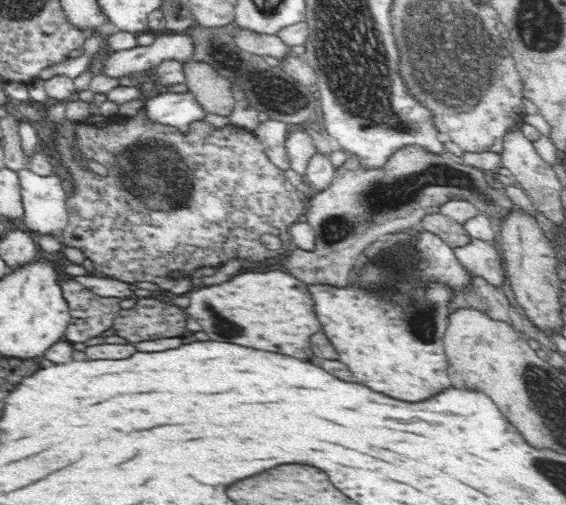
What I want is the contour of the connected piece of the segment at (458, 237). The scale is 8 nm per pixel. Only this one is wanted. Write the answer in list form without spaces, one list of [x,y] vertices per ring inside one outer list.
[[[440,212],[429,214],[429,216],[423,218],[418,228],[425,229],[434,235],[439,235],[453,249],[465,246],[467,242],[471,242],[472,238],[462,224]]]

